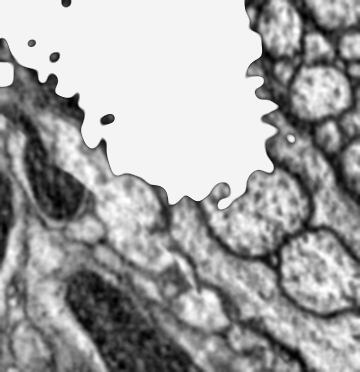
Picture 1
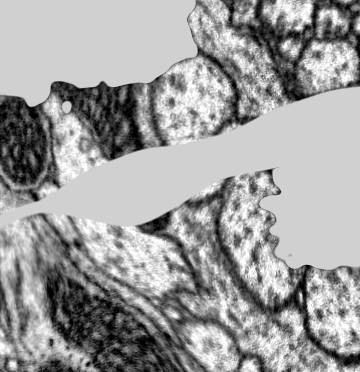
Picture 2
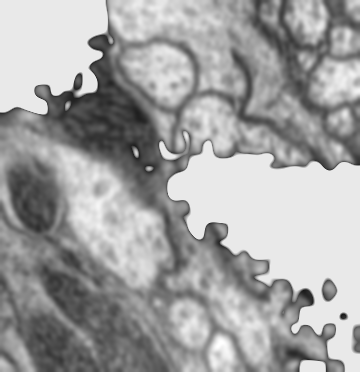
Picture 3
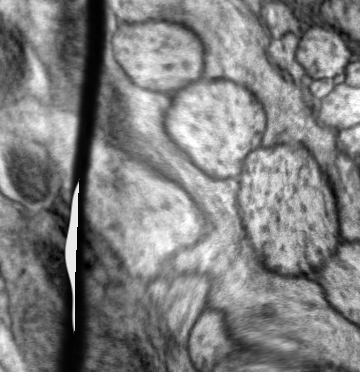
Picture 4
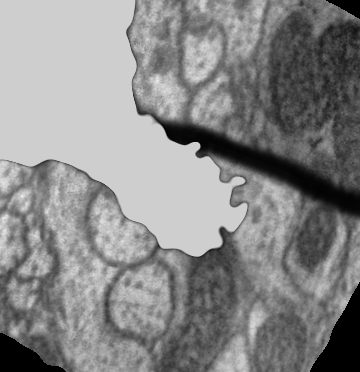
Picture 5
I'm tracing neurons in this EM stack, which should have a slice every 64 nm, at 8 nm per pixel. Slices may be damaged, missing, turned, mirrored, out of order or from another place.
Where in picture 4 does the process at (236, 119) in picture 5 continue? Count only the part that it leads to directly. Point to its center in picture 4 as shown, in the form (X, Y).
(159, 291)

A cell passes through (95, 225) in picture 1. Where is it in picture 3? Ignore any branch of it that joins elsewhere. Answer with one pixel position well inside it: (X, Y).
(69, 244)

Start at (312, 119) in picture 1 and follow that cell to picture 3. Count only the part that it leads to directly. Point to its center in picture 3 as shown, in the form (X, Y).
(334, 82)

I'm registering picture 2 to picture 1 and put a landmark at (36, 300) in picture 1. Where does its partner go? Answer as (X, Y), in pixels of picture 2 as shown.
(23, 328)

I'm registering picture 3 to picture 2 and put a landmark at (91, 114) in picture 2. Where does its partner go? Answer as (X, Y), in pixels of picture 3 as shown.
(113, 152)

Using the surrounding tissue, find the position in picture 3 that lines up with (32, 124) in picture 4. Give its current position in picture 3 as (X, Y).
(35, 153)

